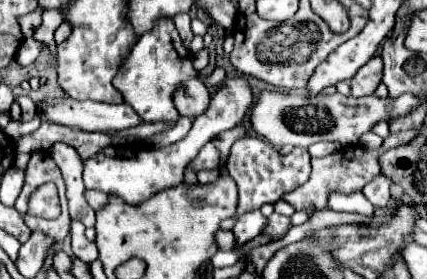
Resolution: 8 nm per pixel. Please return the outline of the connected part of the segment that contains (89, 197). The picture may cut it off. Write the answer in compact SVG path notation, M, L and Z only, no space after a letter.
M84 191L84 199L88 201L88 205L92 207L92 209L98 209L98 207L102 207L104 203L106 203L106 193L102 193L102 191Z

